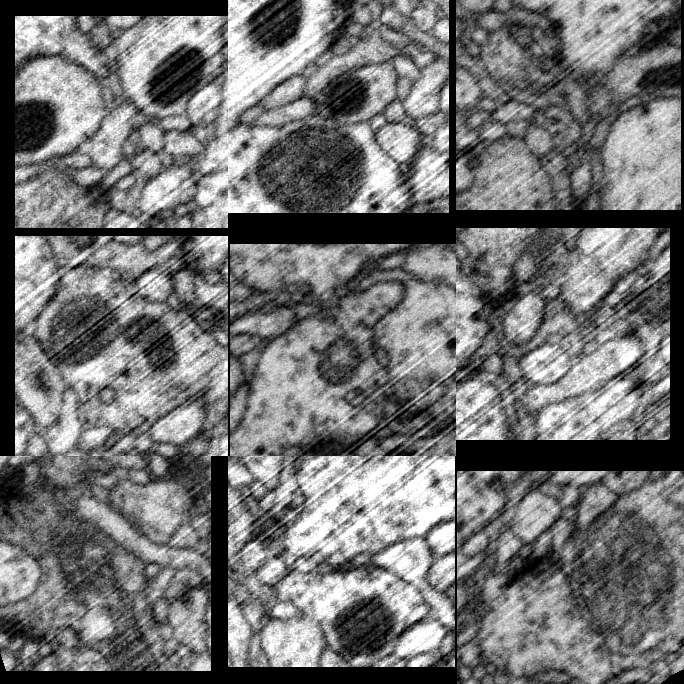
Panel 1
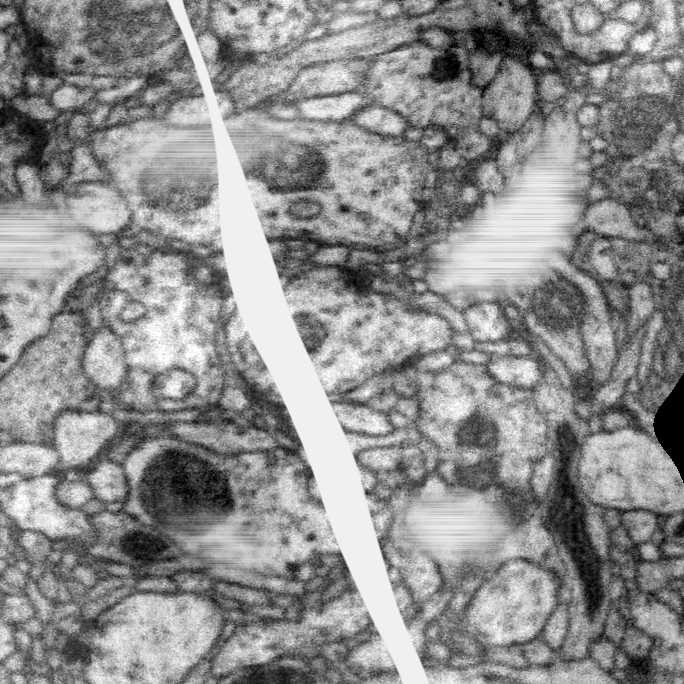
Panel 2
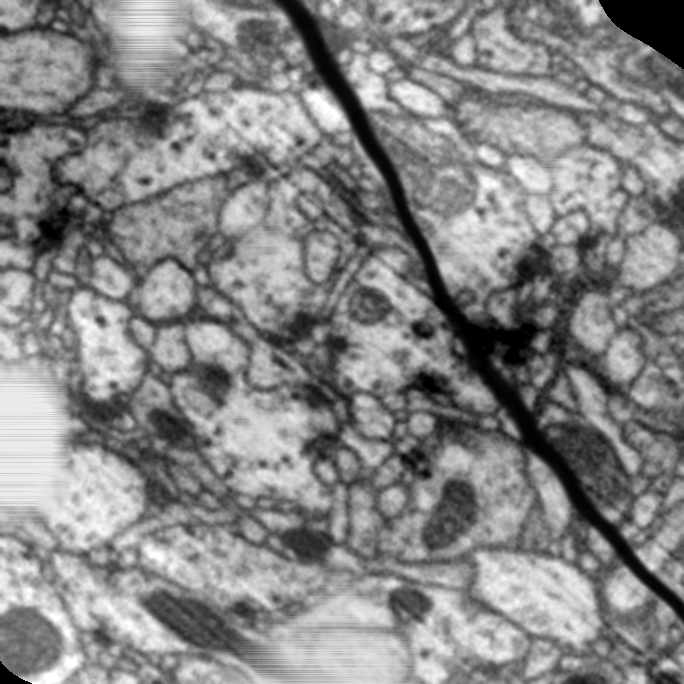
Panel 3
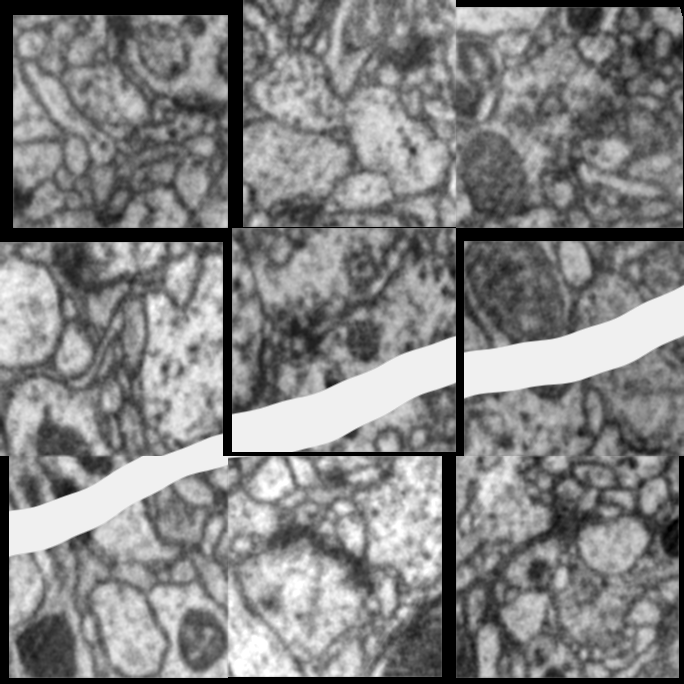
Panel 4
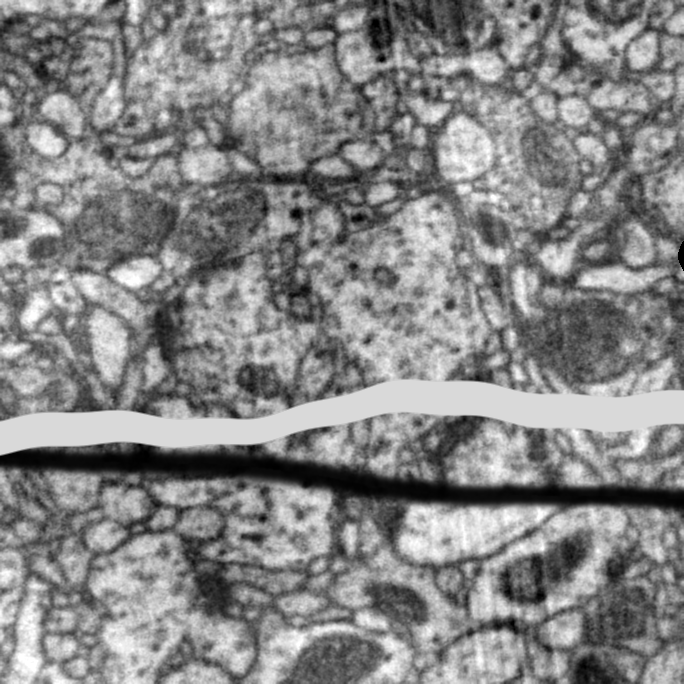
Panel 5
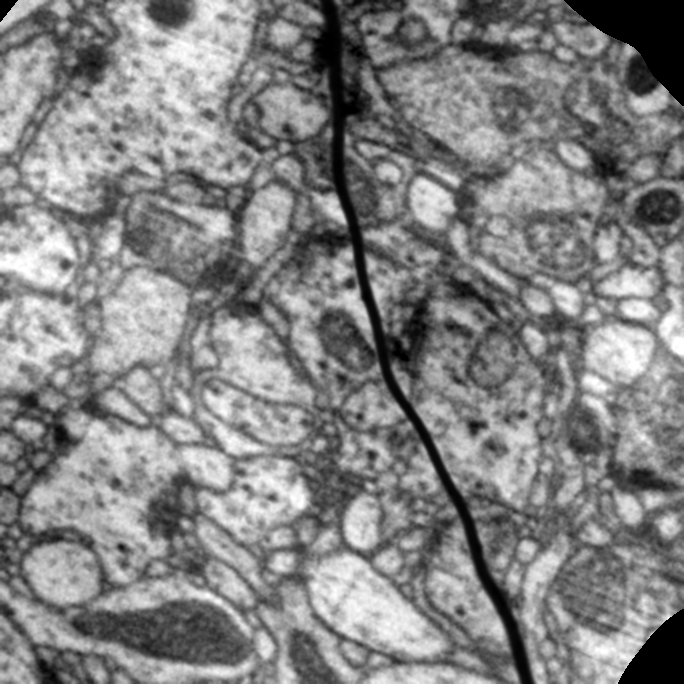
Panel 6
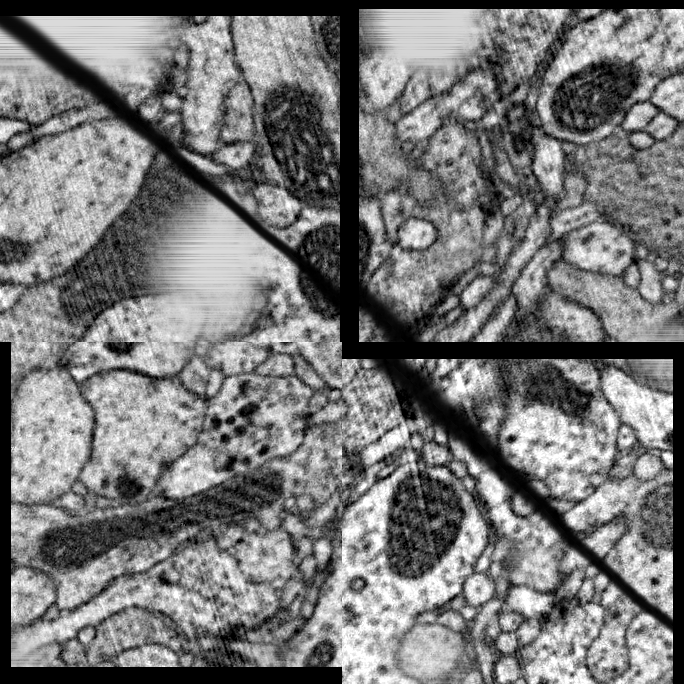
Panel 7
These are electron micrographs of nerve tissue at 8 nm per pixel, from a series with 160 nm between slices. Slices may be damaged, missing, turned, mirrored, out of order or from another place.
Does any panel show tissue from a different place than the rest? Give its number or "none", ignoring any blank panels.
7

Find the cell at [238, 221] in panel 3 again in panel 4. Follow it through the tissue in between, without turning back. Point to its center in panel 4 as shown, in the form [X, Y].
[362, 190]

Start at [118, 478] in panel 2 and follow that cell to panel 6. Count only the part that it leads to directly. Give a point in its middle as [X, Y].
[208, 468]

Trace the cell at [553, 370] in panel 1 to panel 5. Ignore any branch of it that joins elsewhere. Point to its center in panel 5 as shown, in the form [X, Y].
[137, 274]

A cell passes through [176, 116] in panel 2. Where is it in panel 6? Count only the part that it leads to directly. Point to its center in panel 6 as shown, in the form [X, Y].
[431, 206]

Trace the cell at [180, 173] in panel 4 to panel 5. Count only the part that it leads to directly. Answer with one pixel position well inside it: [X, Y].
[102, 537]

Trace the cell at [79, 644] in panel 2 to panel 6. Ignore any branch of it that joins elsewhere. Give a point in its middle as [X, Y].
[62, 573]

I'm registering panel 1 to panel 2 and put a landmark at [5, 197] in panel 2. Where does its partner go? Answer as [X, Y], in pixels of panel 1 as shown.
[619, 326]

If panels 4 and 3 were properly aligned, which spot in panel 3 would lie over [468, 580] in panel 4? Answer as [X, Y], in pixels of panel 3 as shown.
[546, 395]

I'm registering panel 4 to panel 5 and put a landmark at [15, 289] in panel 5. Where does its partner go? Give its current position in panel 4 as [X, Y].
[439, 81]

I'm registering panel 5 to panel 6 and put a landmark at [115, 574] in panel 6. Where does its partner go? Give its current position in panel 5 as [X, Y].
[230, 670]

